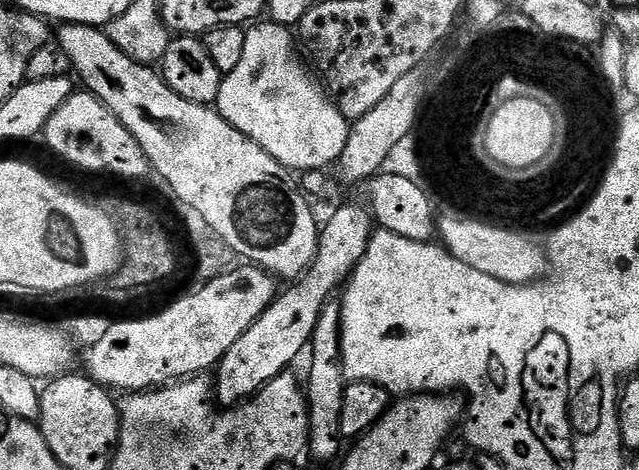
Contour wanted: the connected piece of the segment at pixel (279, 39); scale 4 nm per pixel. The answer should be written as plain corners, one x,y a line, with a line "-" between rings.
274,22
263,23
252,23
246,29
245,51
242,52
241,62
237,62
237,67
223,77
217,111
238,132
248,136
257,146
264,148
284,168
299,174
327,170
330,164
332,167
338,161
339,155
345,150
349,122
317,83
316,77
305,67
297,51
297,40
292,29

